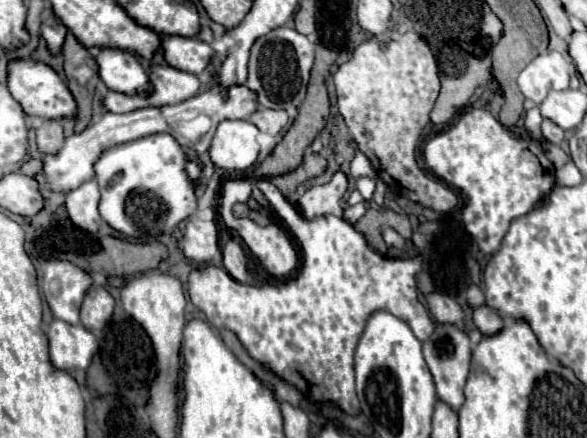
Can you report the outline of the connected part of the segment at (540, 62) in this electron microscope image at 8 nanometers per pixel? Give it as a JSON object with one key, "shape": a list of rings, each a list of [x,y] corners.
{"shape":[[[557,51],[541,53],[519,73],[517,85],[527,99],[533,99],[539,105],[549,91],[569,87],[569,65]]]}

